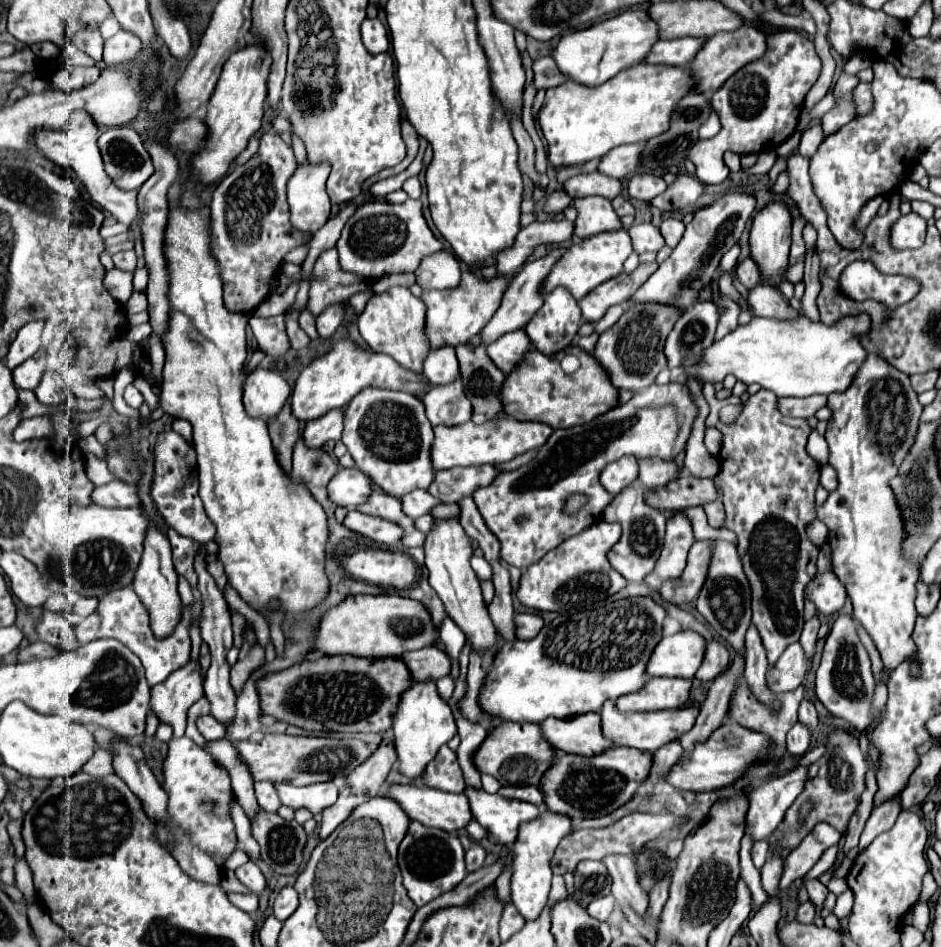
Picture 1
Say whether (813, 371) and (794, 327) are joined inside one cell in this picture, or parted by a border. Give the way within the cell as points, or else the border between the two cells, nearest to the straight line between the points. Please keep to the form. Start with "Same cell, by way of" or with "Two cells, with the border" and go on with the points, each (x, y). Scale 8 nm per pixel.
Same cell, by way of (801, 350)

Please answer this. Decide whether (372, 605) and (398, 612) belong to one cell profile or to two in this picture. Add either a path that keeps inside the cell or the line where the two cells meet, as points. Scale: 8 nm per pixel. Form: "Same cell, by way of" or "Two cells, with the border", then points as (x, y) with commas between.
Same cell, by way of (385, 611)

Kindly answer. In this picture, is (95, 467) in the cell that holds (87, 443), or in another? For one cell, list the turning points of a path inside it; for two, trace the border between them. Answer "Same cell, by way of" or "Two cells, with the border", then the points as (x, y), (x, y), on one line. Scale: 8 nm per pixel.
Two cells, with the border (85, 453), (96, 454), (96, 456), (99, 456), (100, 458), (104, 459)

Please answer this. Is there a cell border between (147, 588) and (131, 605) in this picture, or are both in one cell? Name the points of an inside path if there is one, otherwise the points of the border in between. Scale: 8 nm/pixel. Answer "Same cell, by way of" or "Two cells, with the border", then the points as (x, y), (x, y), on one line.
Two cells, with the border (132, 585), (136, 594), (148, 609), (151, 616), (150, 622), (153, 635), (157, 636)

